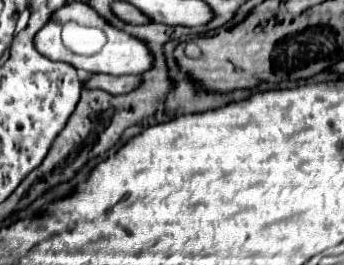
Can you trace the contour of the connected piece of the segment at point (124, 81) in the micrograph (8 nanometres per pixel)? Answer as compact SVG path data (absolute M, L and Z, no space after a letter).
M90 74L84 82L82 88L100 88L110 94L124 94L134 90L138 86L140 76L108 76L108 74Z

